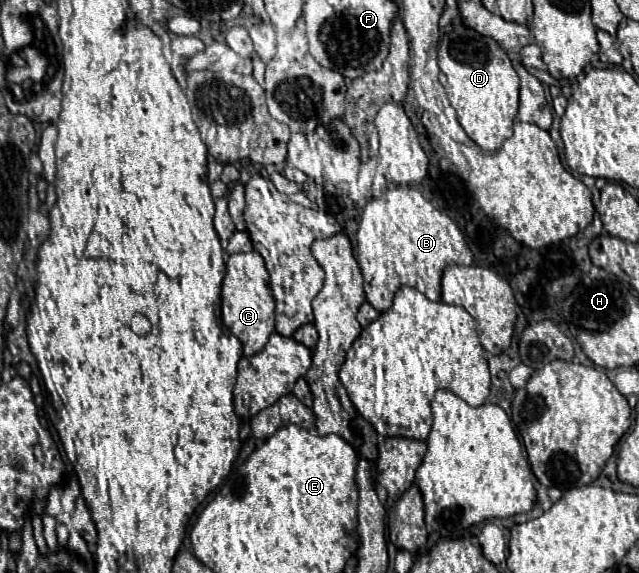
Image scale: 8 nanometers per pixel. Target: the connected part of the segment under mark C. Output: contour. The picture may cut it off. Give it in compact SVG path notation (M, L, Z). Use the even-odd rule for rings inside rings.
M259 252L231 254L227 260L227 272L223 278L223 302L221 302L223 324L241 340L243 354L253 356L265 348L271 332L275 330L275 300L269 288L269 274Z

